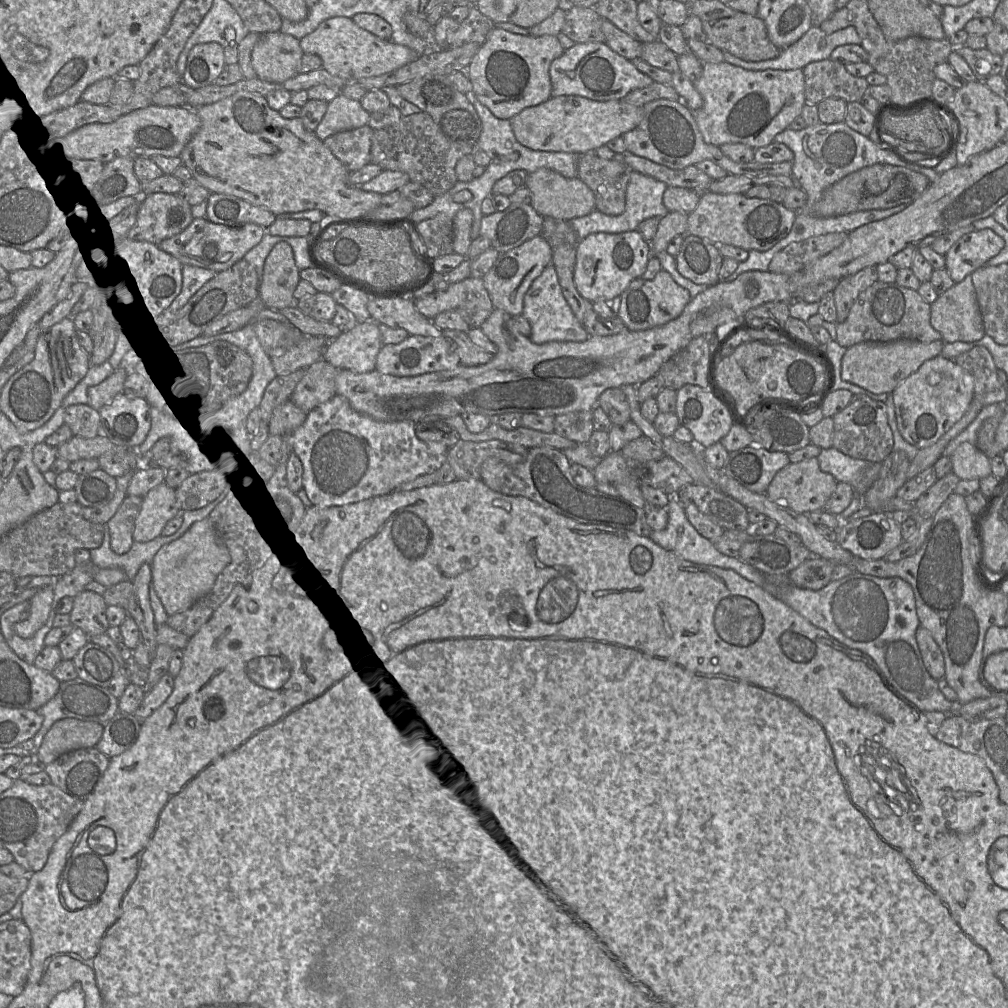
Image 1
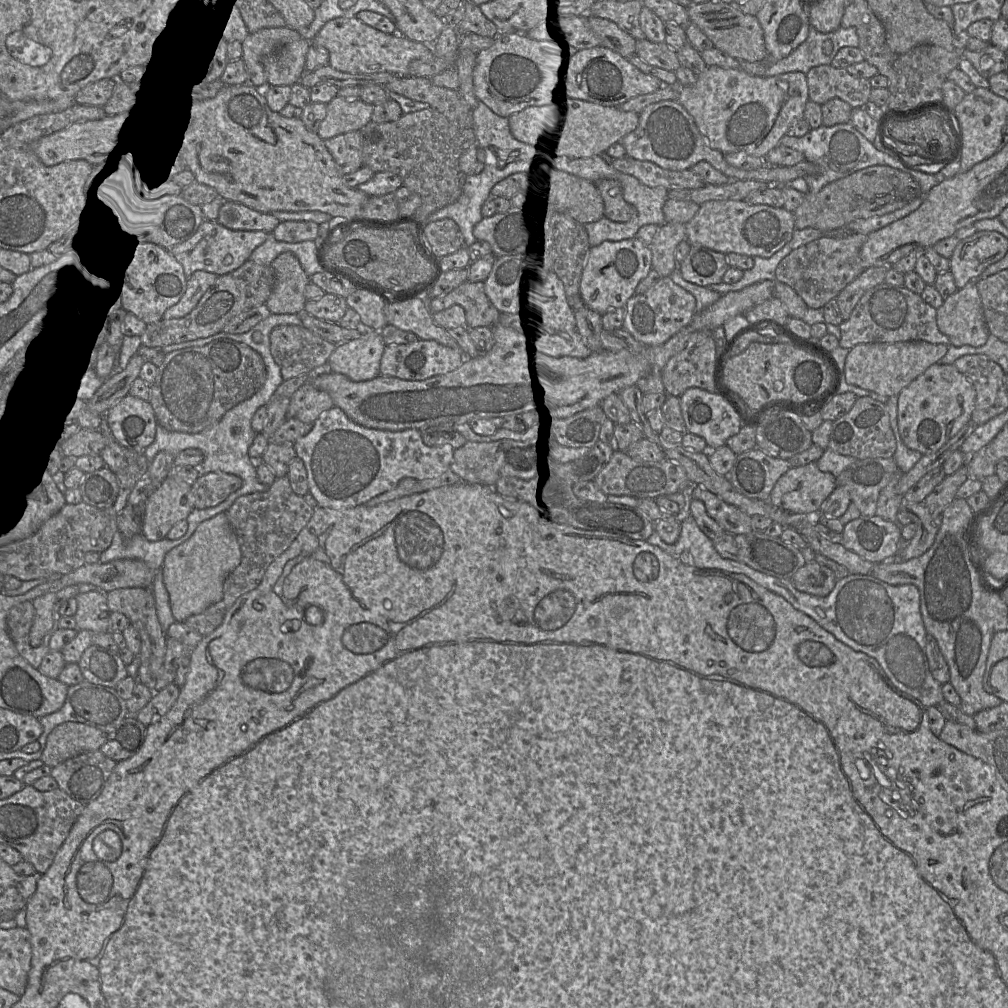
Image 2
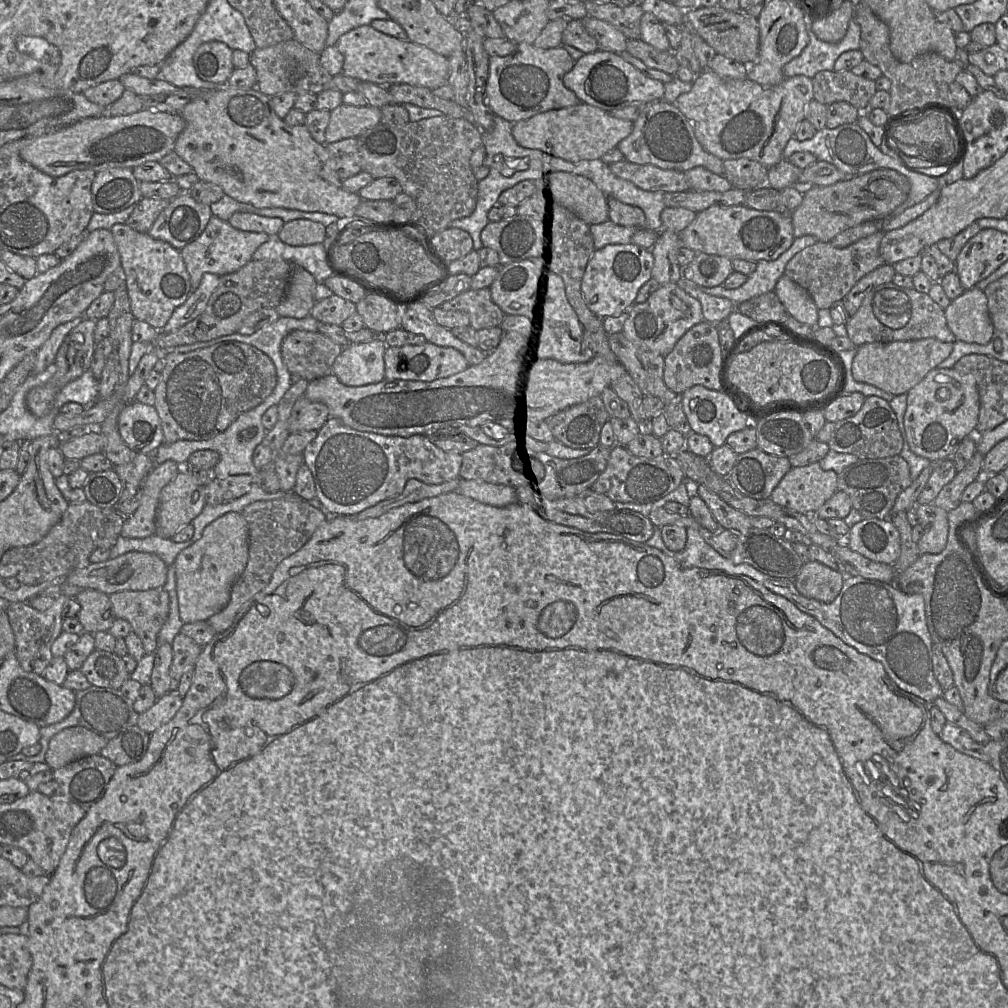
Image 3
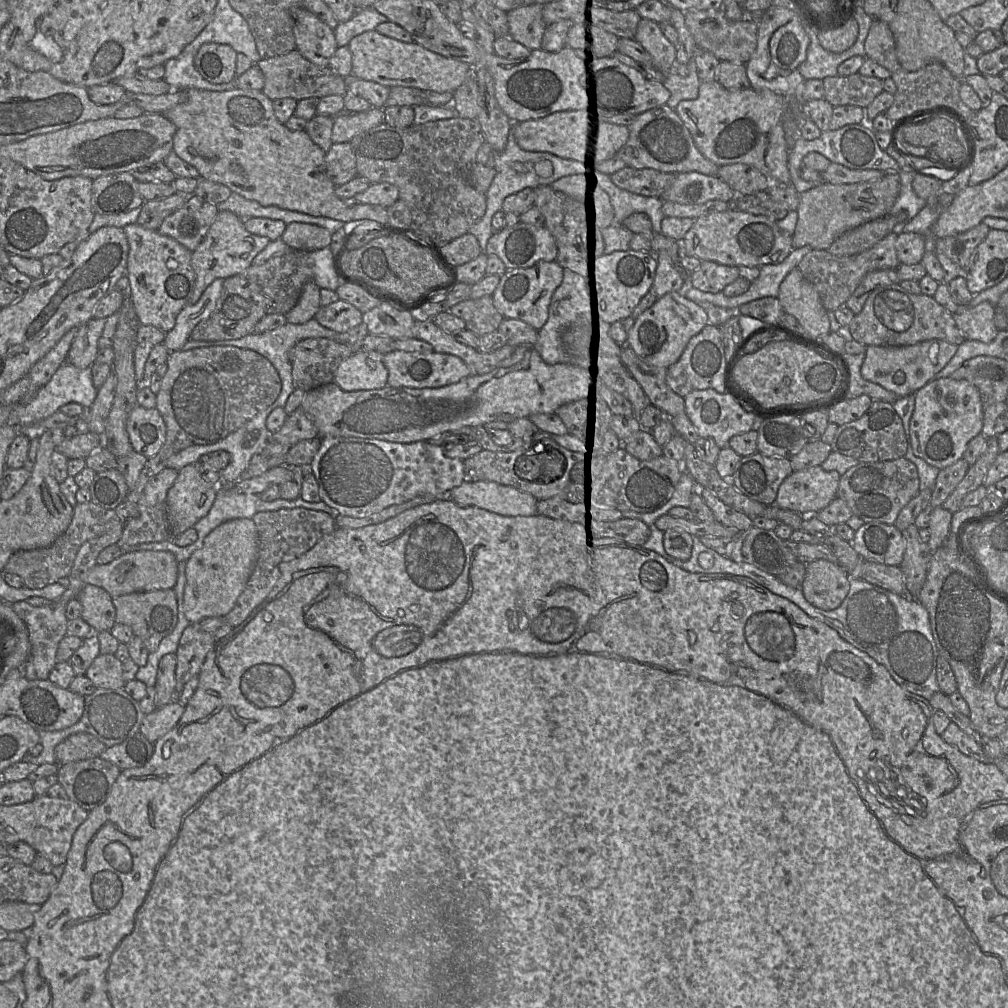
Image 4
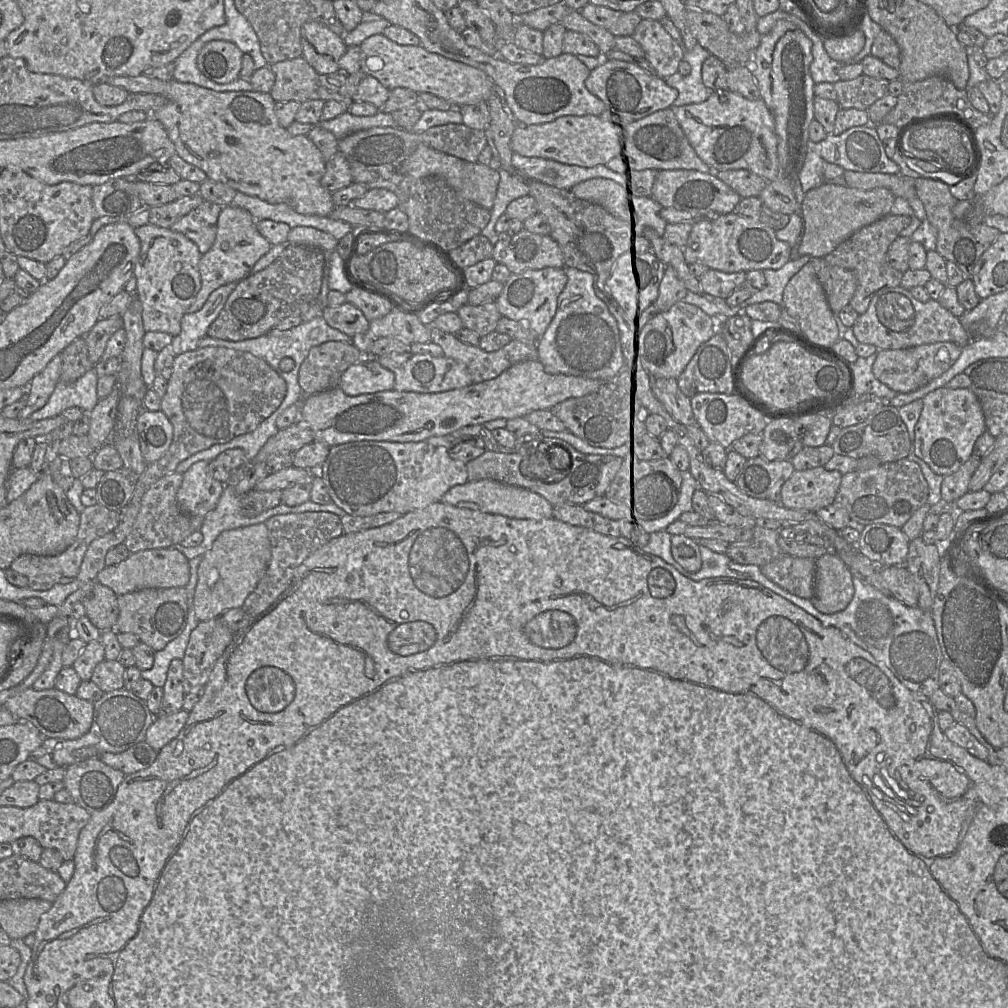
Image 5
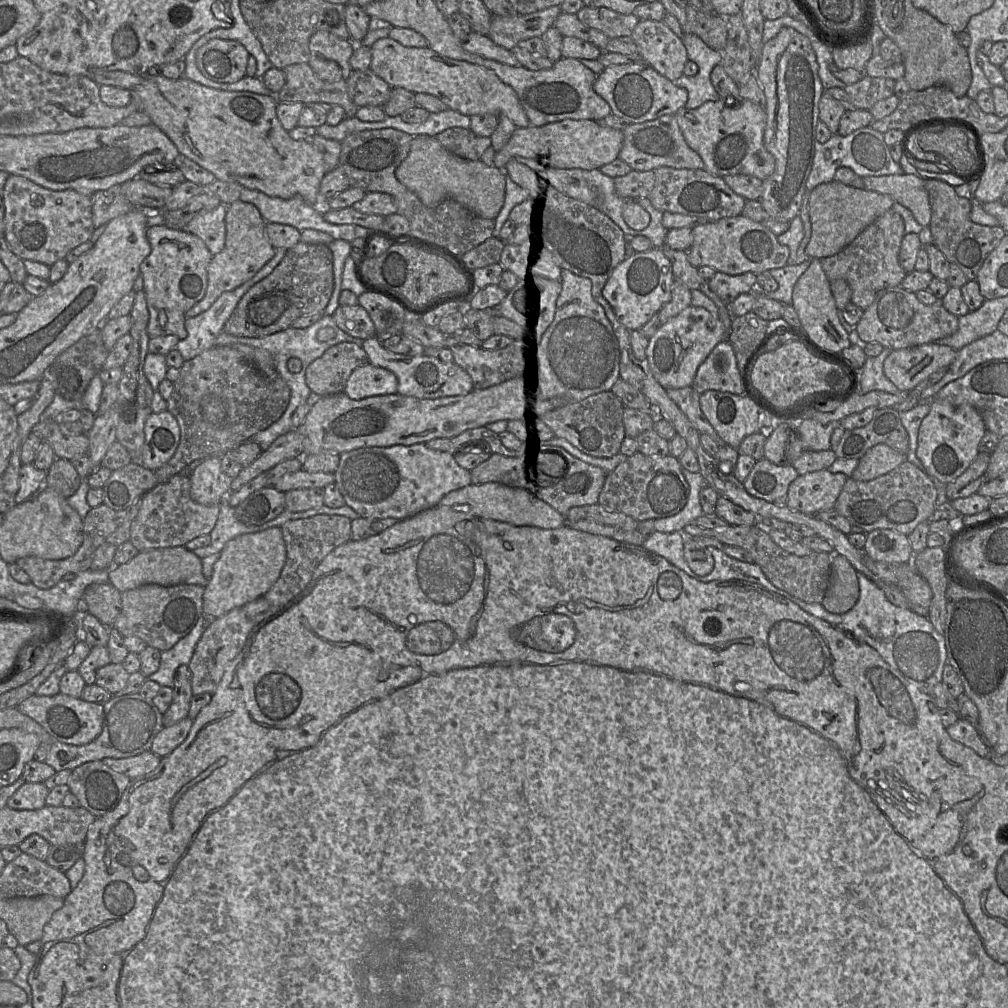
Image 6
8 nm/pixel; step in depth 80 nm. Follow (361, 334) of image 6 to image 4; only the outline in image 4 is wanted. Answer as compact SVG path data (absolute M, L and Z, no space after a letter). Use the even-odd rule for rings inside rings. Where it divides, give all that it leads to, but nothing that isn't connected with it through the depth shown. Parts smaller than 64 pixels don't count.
M339 299L327 306L321 306L314 319L330 330L346 333L363 322L362 315L354 305Z

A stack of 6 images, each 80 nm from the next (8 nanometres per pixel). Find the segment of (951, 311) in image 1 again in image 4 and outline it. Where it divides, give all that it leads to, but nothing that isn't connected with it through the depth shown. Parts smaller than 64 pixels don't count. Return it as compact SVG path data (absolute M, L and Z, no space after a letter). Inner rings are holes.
M988 301L976 306L969 304L958 307L953 317L966 340L990 343L995 339L999 331L995 325L995 308Z

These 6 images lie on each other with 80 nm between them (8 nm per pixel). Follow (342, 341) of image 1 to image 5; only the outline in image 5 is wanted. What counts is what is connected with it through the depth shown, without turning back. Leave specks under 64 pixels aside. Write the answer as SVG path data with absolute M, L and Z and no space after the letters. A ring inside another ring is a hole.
M362 354L361 360L344 371L338 387L349 396L388 391L394 389L394 374L375 357Z

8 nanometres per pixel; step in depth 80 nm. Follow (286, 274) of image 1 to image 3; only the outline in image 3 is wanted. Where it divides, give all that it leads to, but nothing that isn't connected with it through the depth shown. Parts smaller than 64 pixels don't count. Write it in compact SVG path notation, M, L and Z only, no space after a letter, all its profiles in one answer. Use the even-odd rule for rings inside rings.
M293 266L286 295L275 308L280 317L305 318L315 304L314 292L317 282L300 266Z

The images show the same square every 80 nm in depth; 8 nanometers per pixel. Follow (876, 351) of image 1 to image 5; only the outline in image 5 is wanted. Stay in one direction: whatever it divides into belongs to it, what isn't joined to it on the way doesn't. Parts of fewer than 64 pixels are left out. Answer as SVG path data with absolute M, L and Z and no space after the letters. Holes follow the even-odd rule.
M936 342L906 349L878 349L872 371L879 381L897 393L912 392L947 371L960 356L961 348L953 342Z

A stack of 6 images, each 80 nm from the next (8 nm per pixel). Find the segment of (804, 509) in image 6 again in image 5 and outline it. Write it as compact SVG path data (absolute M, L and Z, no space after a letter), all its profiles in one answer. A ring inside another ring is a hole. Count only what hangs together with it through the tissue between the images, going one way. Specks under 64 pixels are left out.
M824 467L795 471L781 487L780 504L787 509L815 513L834 502L841 479L842 474L839 471L828 471Z

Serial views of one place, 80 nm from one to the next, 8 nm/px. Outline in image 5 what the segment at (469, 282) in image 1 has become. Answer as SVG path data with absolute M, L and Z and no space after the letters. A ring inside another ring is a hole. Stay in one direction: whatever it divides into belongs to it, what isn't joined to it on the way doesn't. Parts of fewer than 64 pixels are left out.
M489 302L478 306L465 304L457 310L463 326L476 333L479 337L496 330L496 325L502 317L496 303Z

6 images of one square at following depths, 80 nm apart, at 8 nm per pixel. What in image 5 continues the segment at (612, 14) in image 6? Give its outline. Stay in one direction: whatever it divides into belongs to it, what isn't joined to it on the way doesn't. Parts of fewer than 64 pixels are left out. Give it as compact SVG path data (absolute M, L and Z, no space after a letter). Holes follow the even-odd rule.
M588 2L581 15L591 23L600 26L615 37L632 36L642 18L635 12L622 12Z

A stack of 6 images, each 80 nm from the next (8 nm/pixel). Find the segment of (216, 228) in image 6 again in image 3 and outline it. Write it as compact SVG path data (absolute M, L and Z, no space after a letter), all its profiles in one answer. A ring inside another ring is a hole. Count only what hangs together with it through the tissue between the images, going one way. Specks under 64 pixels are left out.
M182 192L168 202L148 235L180 251L203 233L212 216L210 205L199 203Z

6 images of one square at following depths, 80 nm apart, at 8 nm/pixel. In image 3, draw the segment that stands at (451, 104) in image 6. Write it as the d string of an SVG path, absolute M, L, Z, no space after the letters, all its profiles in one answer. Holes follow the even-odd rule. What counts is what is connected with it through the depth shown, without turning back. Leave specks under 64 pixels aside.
M370 25L359 26L343 34L335 46L344 56L342 73L359 81L383 87L410 84L430 90L448 84L449 62L446 57L423 45L384 34Z

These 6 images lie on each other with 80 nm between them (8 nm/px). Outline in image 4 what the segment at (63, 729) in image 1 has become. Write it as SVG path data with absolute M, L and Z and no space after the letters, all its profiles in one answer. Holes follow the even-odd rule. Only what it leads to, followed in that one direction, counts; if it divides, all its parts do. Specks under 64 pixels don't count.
M75 733L55 747L56 764L98 757L106 748L105 744L89 733Z

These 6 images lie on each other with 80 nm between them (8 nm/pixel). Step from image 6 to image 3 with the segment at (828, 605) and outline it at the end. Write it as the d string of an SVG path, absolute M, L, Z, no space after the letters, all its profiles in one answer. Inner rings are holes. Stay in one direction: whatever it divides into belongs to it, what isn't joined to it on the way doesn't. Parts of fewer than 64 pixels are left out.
M812 561L803 564L793 583L802 596L830 603L841 592L844 579L842 573L820 562Z

